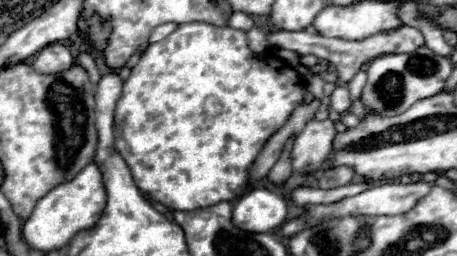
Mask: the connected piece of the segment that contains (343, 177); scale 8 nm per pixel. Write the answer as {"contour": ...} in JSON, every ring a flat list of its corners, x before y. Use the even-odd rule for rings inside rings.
{"contour":[[334,166,334,168,326,168,322,170,322,176,318,180,320,188,338,188,338,186,344,186,352,180,354,176,354,170,348,168,348,166]]}

